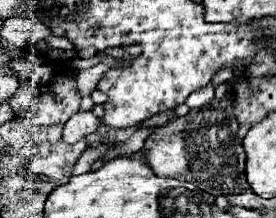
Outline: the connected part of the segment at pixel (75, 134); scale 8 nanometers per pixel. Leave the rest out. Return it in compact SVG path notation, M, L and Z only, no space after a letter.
M85 111L85 113L75 113L71 115L71 119L63 125L63 141L65 143L75 143L83 137L87 137L89 133L95 133L99 127L99 119L91 113L91 111Z

